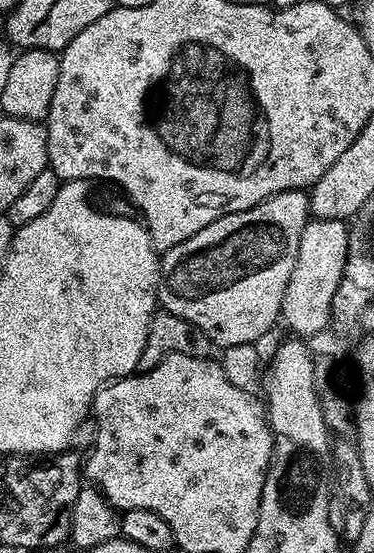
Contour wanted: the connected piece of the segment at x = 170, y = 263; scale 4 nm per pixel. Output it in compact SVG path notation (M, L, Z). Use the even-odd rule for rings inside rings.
M304 189L276 193L247 211L228 213L215 219L203 227L203 231L191 235L191 239L160 254L161 278L157 284L160 308L199 327L199 331L203 331L203 335L207 335L214 346L260 342L260 337L271 332L273 324L278 324L283 294L287 292L295 259L299 259L299 239L303 239L303 227L309 220L309 195Z

